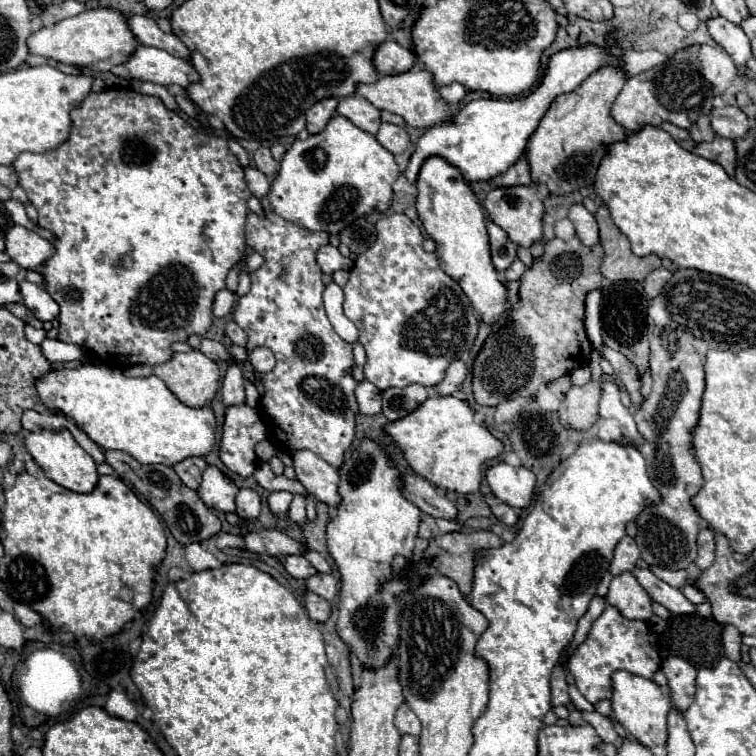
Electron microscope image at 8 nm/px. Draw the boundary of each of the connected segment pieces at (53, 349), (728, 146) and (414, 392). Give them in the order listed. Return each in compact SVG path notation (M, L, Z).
M45 339L41 343L41 353L49 359L49 361L75 361L75 359L87 359L87 353L77 347L77 345L69 345L57 339Z
M715 137L713 141L709 143L697 143L691 153L699 155L699 157L705 157L709 161L715 161L719 163L725 173L729 177L735 175L735 145L731 139L725 139L725 137Z
M409 385L403 389L385 389L383 391L383 415L389 421L401 419L411 413L417 405L427 399L427 389L423 385Z

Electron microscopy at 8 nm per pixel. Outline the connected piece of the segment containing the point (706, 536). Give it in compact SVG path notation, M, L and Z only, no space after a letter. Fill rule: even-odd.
M705 527L699 533L699 555L695 559L695 565L699 569L707 569L711 567L715 561L715 533L713 529Z

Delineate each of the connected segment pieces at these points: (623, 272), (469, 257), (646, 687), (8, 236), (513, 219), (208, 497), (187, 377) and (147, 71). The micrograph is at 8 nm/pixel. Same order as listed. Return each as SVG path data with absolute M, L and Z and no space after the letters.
M601 205L595 213L599 225L601 245L605 249L605 257L601 263L601 275L607 277L611 283L617 281L643 281L651 271L661 267L661 259L651 257L635 257L629 249L629 241L619 233L613 225L609 211Z
M439 155L427 157L417 175L417 197L415 207L425 233L437 243L435 255L443 271L459 283L463 293L469 297L479 317L485 323L495 323L501 313L507 311L505 287L497 279L497 271L491 265L489 237L485 227L483 207L477 201L471 185L463 173Z
M615 671L611 675L611 683L613 683L613 697L611 697L613 717L639 743L643 743L647 747L665 745L665 741L667 741L667 715L671 711L671 699L663 693L663 689L655 681L633 675L629 671Z
M13 225L5 233L5 255L23 269L37 269L53 253L51 241L21 225Z
M537 185L527 187L499 187L491 189L483 201L483 207L489 213L489 219L499 225L515 245L531 247L533 241L541 241L541 217L543 217L543 201L537 195Z
M209 465L203 471L201 485L197 489L201 501L215 511L221 513L235 513L235 495L237 495L237 485L225 477L225 473L217 465Z
M201 351L175 353L167 363L151 367L153 375L165 381L165 385L187 407L205 407L217 393L219 367Z
M139 45L123 63L131 75L131 79L143 79L159 85L181 85L197 81L199 75L191 67L189 61L169 55L163 49Z

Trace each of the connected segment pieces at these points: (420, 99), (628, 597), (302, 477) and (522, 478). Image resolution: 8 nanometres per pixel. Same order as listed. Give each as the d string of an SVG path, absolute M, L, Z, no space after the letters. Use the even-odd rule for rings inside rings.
M409 69L399 75L383 75L375 83L369 83L369 85L361 83L361 85L357 85L355 95L367 99L377 109L385 109L385 111L391 111L391 113L403 117L409 127L425 127L427 129L431 125L447 121L447 117L451 117L451 113L453 113L451 105L447 105L439 97L437 87L431 81L431 73L427 73L423 69Z
M621 573L613 577L605 601L613 605L625 619L649 621L653 617L651 599L645 589L637 583L633 573Z
M295 449L289 455L299 483L307 491L311 491L319 501L335 507L339 503L339 493L337 493L339 471L331 467L325 459L307 449Z
M499 461L487 469L487 483L493 495L511 507L523 509L533 499L535 475L527 467L511 467Z

